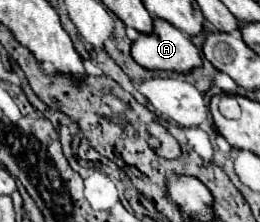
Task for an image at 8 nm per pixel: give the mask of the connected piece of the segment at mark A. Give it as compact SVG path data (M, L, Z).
M153 18L151 34L139 34L131 46L131 56L147 70L187 72L201 66L201 56L193 42L161 18Z

